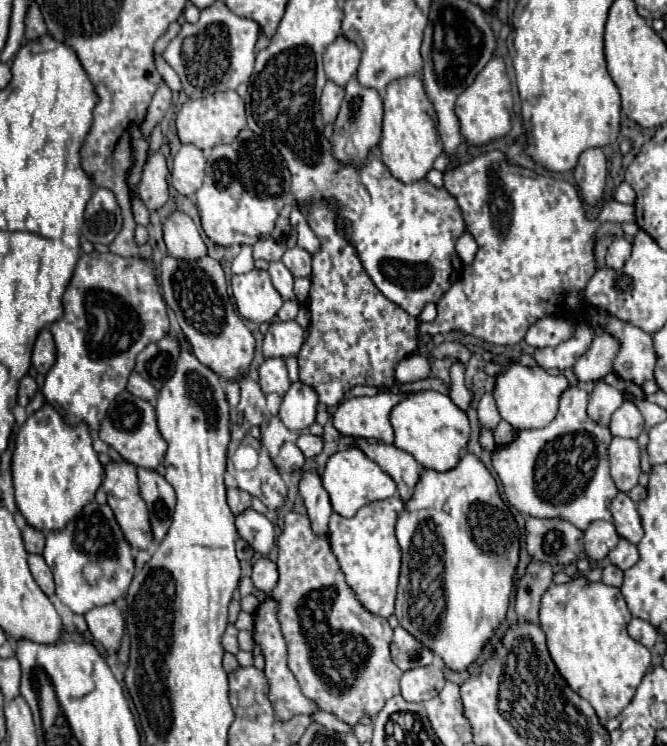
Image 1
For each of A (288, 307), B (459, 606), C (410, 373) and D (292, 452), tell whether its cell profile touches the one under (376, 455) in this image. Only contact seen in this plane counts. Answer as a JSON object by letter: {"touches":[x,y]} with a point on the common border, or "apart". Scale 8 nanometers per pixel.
{"A":"apart","B":{"touches":[414,484]},"C":"apart","D":"apart"}

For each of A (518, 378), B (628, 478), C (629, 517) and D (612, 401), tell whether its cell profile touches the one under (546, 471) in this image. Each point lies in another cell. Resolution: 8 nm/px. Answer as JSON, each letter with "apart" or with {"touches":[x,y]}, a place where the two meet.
{"A":{"touches":[552,419]},"B":{"touches":[608,466]},"C":{"touches":[609,506]},"D":{"touches":[589,416]}}

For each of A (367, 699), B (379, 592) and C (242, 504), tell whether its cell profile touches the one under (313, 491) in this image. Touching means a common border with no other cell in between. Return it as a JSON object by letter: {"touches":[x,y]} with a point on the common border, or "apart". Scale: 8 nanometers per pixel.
{"A":{"touches":[311,526]},"B":{"touches":[328,523]},"C":"apart"}

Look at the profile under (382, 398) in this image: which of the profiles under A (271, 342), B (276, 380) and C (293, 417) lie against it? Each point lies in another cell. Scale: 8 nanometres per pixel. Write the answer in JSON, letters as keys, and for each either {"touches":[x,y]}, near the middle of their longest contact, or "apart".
{"A":"apart","B":"apart","C":"apart"}

